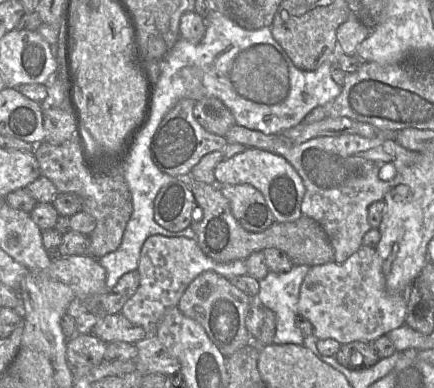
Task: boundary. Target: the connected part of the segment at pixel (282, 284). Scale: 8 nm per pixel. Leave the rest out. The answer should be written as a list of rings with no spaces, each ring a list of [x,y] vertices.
[[[294,265],[293,268],[286,273],[269,271],[265,278],[259,280],[260,290],[256,297],[256,302],[263,308],[268,308],[275,313],[276,332],[273,340],[274,344],[303,345],[311,350],[319,359],[321,359],[321,356],[316,351],[317,341],[319,339],[314,335],[304,337],[300,329],[295,324],[297,316],[299,316],[297,305],[300,295],[300,287],[310,267],[312,266]]]

